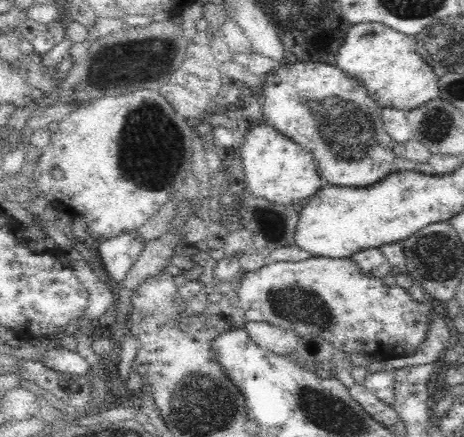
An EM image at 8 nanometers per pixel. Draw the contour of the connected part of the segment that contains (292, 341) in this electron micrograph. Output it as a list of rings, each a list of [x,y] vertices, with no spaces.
[[[247,322],[244,328],[256,345],[276,355],[287,357],[289,353],[294,353],[298,349],[299,337],[289,329],[264,322]]]

